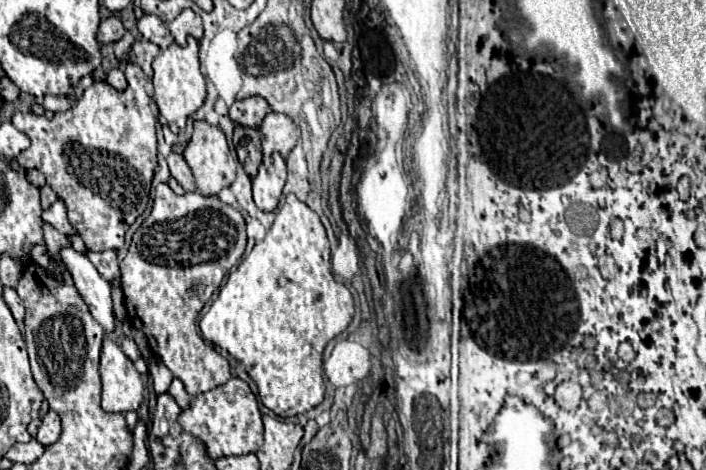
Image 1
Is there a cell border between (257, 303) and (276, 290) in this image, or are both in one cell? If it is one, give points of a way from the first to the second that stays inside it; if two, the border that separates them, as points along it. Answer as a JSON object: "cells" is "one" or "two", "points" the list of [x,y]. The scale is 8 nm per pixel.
{"cells":"one","points":[[257,301]]}

